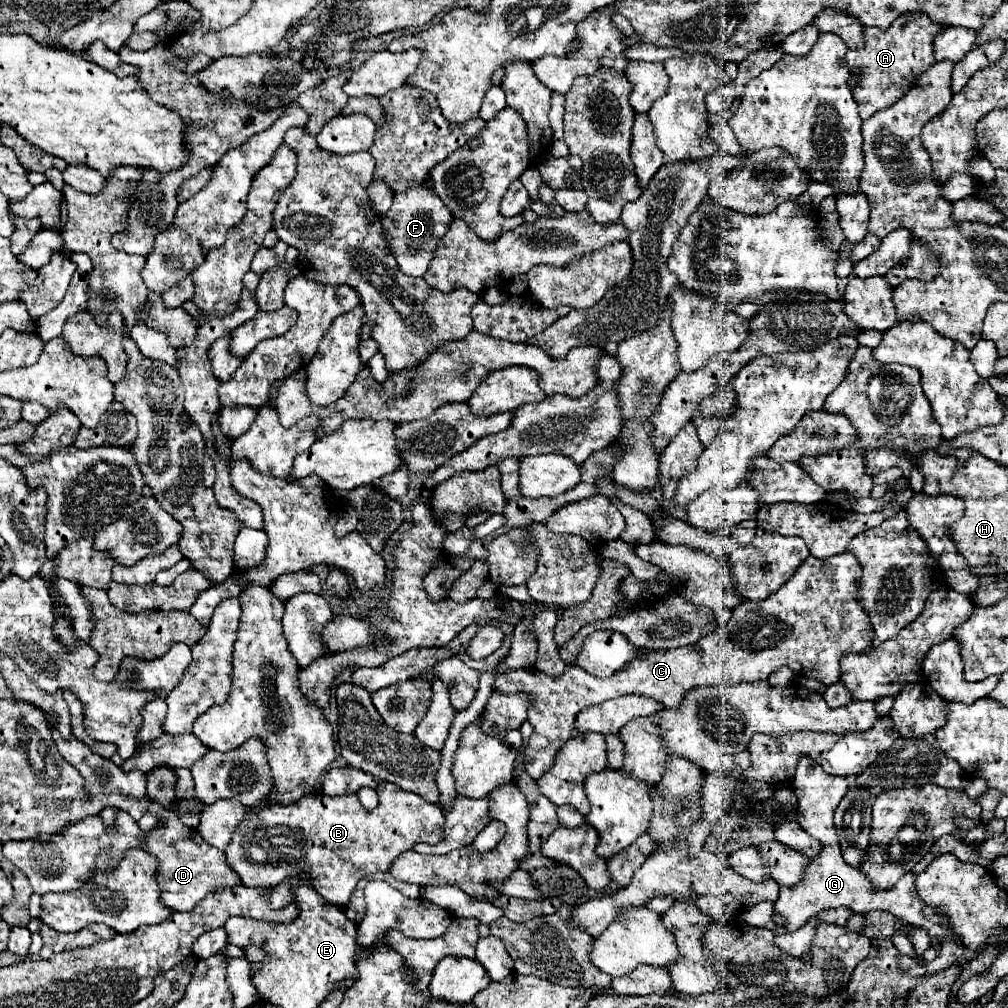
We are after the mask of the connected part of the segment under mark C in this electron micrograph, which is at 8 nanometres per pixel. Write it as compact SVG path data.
M845 551L841 555L833 555L831 559L817 559L809 555L801 567L797 567L795 575L781 585L779 591L769 595L769 599L763 599L761 603L749 603L743 601L739 607L733 609L733 617L725 627L717 627L713 633L701 637L697 643L681 647L681 649L669 649L669 651L647 651L639 659L633 659L631 665L617 671L615 675L607 679L599 679L589 675L577 665L567 665L565 673L559 679L551 679L541 671L527 671L527 669L515 669L497 675L493 689L499 693L517 693L525 691L533 695L533 705L529 709L529 723L533 725L533 735L525 747L525 769L533 779L539 779L553 767L553 757L557 757L557 751L577 735L583 735L575 727L575 717L585 707L603 703L607 699L613 699L617 695L625 693L639 693L649 695L661 701L667 709L681 707L681 701L685 699L685 693L689 693L695 687L705 685L717 685L717 687L733 687L739 683L757 683L765 681L775 669L787 665L795 673L803 677L815 677L817 681L831 685L839 681L839 657L843 653L859 653L873 645L875 635L873 627L869 627L869 615L865 615L865 609L861 603L857 603L856 594L859 590L859 579L862 575L861 565L857 557L851 551Z

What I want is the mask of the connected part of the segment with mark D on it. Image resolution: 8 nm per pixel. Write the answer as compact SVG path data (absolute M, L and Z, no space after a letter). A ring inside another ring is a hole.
M149 801L147 811L157 817L157 825L145 835L145 839L141 839L141 849L159 861L157 885L161 887L160 900L169 909L191 911L207 893L241 883L239 875L225 863L223 851L203 843L197 831L185 827L173 809L163 809L159 803Z

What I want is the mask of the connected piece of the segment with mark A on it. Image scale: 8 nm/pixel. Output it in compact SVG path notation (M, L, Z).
M916 12L911 16L901 15L897 17L889 29L881 31L879 27L865 27L865 43L863 47L849 49L845 59L851 71L863 71L865 77L859 81L855 89L855 101L859 105L859 115L863 119L871 117L875 111L893 105L909 87L913 87L913 81L917 81L919 75L923 75L933 63L933 39L945 29L941 23L933 23L929 15L924 12Z

